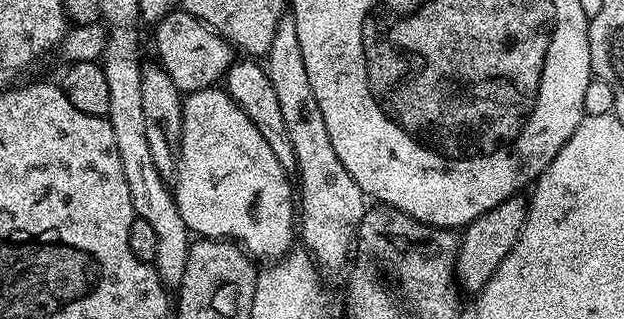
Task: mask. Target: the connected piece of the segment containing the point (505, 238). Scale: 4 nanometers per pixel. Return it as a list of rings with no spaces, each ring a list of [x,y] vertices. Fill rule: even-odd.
[[[514,195],[491,207],[479,219],[475,219],[469,225],[464,226],[459,237],[457,247],[457,267],[455,280],[462,290],[465,289],[470,295],[480,293],[481,288],[495,275],[499,263],[509,256],[511,247],[517,246],[519,235],[525,232],[525,220],[530,217],[531,209],[524,196]]]

